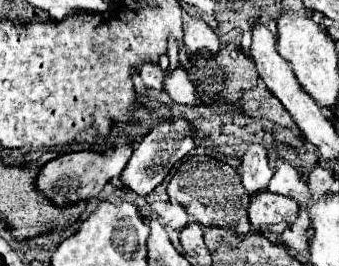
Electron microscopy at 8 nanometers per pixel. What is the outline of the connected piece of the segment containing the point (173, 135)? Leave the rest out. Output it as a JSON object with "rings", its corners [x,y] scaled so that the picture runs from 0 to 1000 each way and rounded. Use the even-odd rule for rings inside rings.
{"rings":[[[537,440],[513,447],[513,455],[484,455],[472,470],[460,470],[395,560],[378,620],[366,628],[360,658],[354,658],[354,703],[395,718],[407,733],[442,733],[501,650],[501,635],[513,628],[519,605],[531,605],[566,553],[566,477],[555,455],[543,455]]]}

